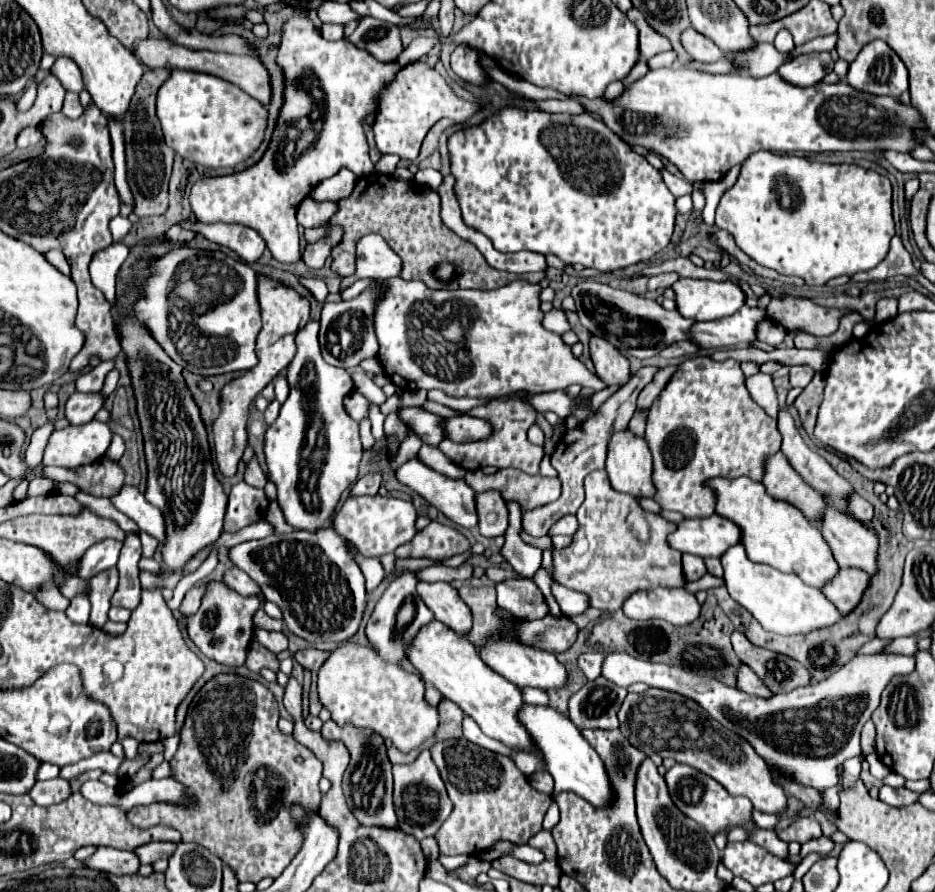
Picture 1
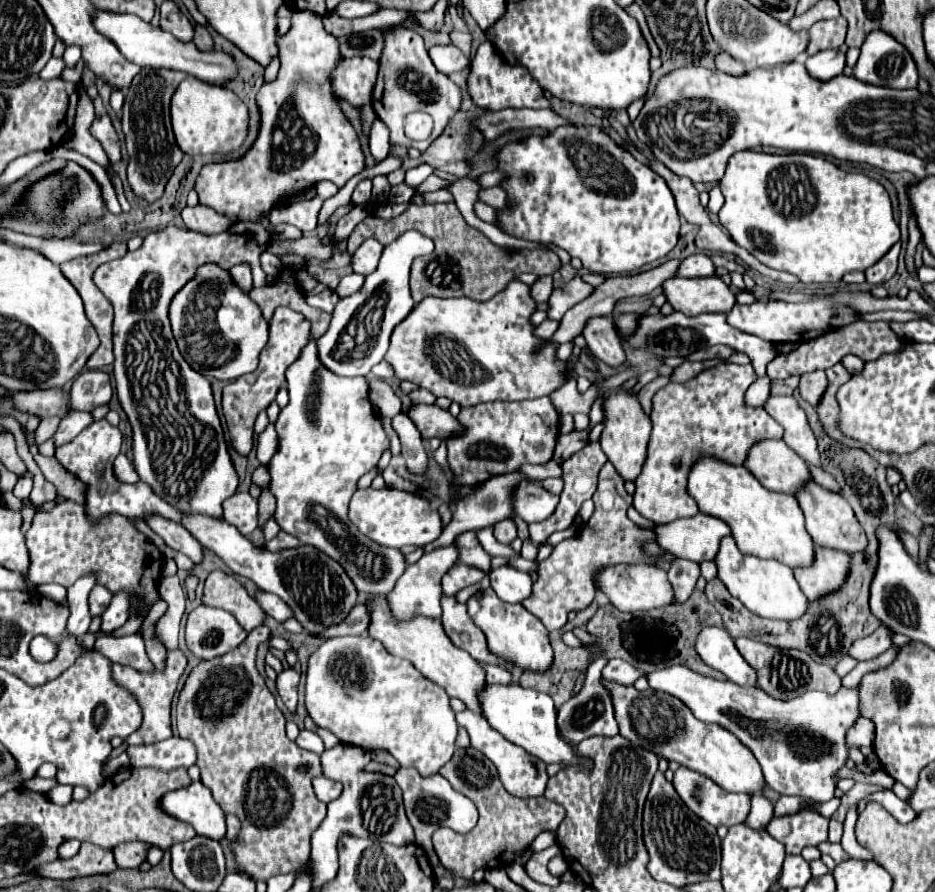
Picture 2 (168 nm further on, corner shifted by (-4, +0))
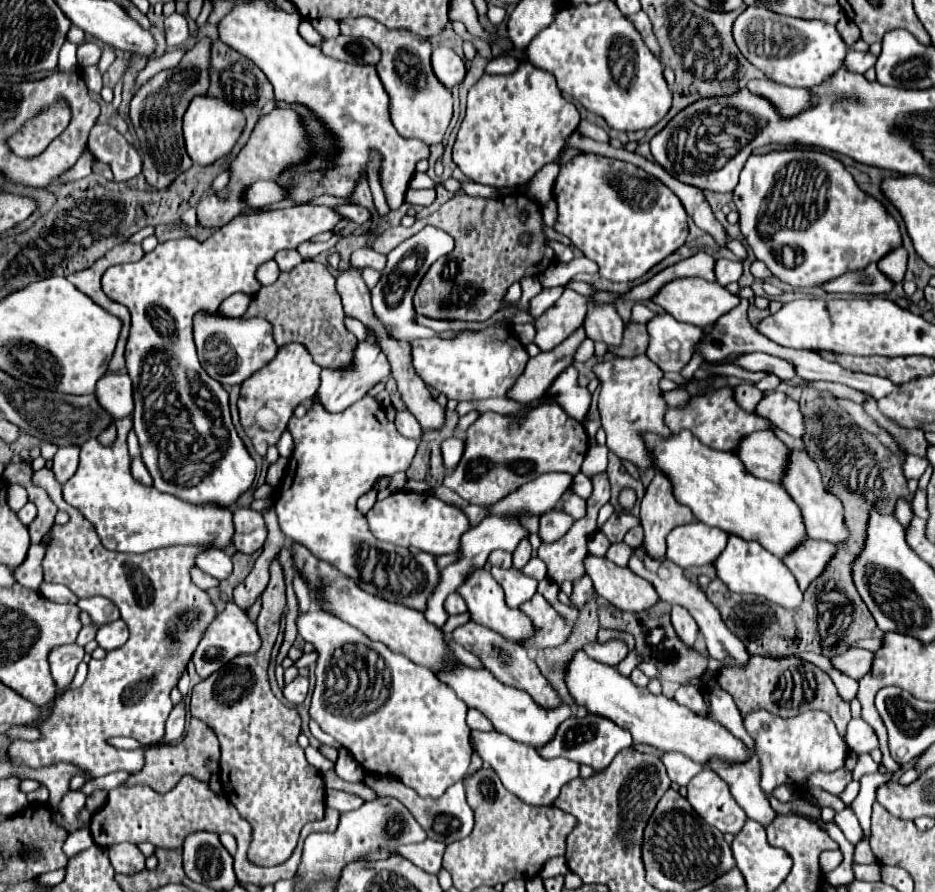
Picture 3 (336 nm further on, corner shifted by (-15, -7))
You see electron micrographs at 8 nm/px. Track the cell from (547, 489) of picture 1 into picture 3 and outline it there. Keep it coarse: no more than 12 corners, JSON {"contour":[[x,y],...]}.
{"contour":[[551,509],[541,515],[541,541],[563,537],[573,525],[565,511]]}

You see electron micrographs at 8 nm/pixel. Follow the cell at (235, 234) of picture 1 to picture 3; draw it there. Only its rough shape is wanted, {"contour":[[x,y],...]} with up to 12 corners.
{"contour":[[233,293],[227,297],[219,313],[241,317],[253,295]]}

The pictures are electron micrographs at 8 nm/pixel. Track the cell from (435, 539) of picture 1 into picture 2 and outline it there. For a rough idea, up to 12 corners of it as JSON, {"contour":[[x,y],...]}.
{"contour":[[466,532],[456,538],[462,564],[490,570],[492,556],[486,556]]}

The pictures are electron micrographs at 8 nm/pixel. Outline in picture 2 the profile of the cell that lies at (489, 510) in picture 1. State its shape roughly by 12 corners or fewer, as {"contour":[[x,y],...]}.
{"contour":[[514,520],[494,524],[494,536],[502,544],[516,540]]}

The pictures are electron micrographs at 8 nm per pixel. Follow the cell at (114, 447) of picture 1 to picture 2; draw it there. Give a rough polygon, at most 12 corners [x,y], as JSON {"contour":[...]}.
{"contour":[[124,454],[114,462],[116,478],[130,484],[138,482],[132,462]]}

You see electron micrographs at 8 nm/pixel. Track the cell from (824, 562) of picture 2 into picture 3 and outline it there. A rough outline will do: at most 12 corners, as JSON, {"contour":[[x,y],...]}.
{"contour":[[809,539],[787,555],[805,591],[827,569],[839,547]]}

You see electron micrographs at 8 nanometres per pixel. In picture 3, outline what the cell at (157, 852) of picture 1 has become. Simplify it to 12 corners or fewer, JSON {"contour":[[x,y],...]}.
{"contour":[[137,845],[109,847],[115,873],[135,875],[145,869]]}

